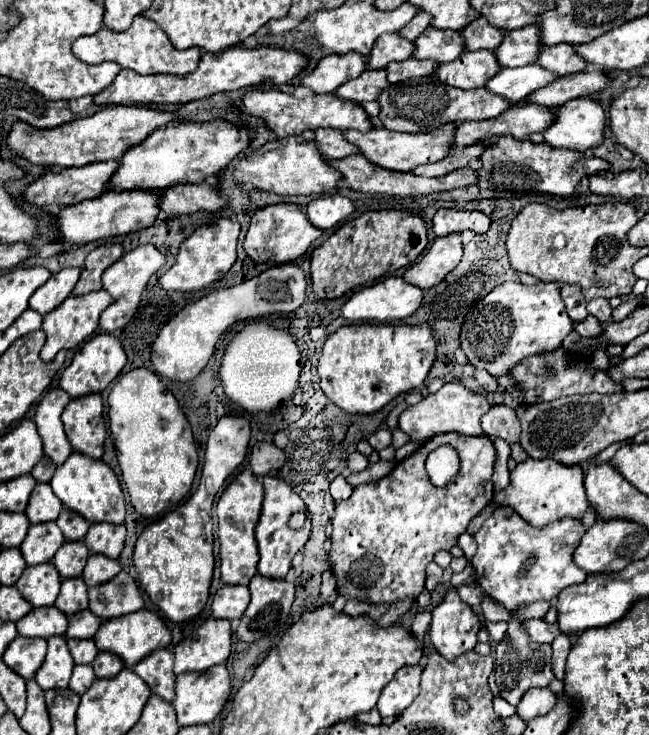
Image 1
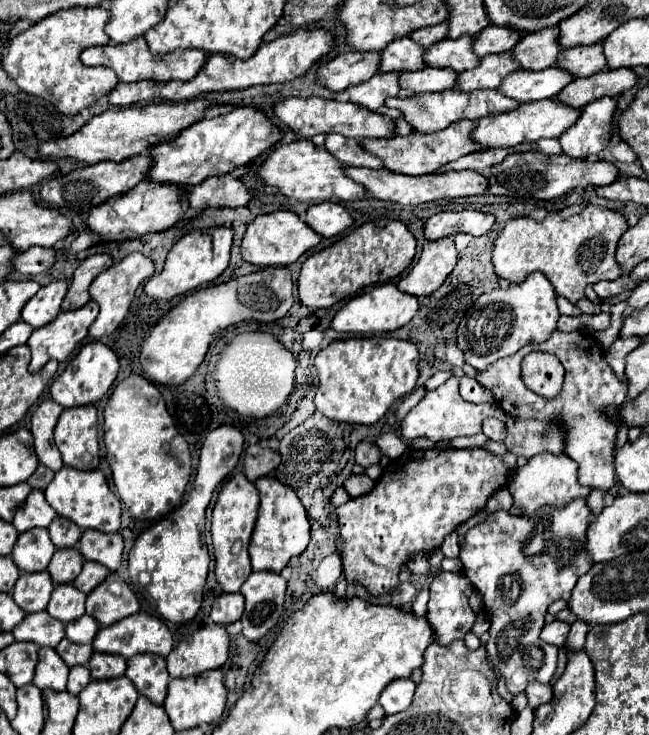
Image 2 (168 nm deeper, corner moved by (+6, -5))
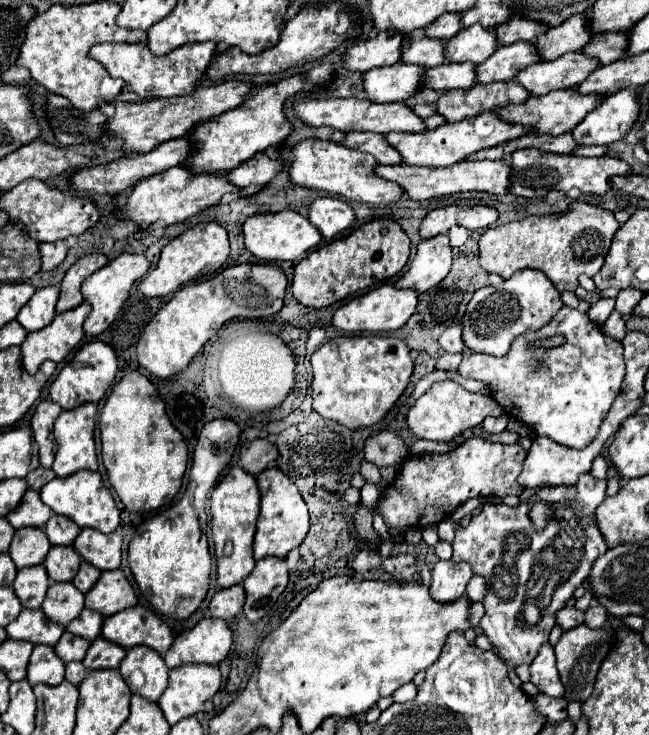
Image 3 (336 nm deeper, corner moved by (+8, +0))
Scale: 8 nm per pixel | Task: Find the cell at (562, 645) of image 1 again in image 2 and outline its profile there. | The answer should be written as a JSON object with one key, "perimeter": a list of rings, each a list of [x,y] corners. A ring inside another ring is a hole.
{"perimeter":[[[586,621],[572,623],[572,629],[570,629],[568,641],[566,641],[566,649],[584,649],[586,633],[588,633],[588,623]]]}

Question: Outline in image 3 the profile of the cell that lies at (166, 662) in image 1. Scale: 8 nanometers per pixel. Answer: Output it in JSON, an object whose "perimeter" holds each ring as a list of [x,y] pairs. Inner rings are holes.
{"perimeter":[[[146,646],[130,648],[120,664],[120,674],[133,694],[156,702],[168,686],[168,668],[158,652]]]}

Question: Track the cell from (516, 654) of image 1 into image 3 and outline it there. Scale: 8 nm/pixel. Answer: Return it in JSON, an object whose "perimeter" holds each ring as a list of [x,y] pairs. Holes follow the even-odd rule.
{"perimeter":[[[584,474],[576,486],[558,486],[558,488],[542,488],[528,502],[520,506],[506,504],[484,504],[480,514],[470,520],[466,528],[456,526],[454,546],[454,562],[468,562],[472,572],[486,580],[488,592],[484,602],[486,614],[480,620],[482,632],[494,646],[494,652],[510,666],[516,668],[520,664],[530,664],[544,642],[548,642],[548,634],[554,628],[554,614],[564,606],[566,600],[572,598],[572,592],[586,580],[592,562],[608,550],[598,526],[596,526],[596,508],[606,498],[606,480],[596,480],[592,474]],[[546,504],[554,508],[554,512],[544,512],[550,518],[536,524],[532,518],[532,508]]]}

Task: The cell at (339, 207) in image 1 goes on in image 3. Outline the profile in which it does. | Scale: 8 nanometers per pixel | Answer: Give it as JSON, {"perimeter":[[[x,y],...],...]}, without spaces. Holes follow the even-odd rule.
{"perimeter":[[[316,198],[310,204],[308,220],[320,230],[320,234],[330,240],[338,232],[346,230],[354,222],[352,206],[340,198]]]}

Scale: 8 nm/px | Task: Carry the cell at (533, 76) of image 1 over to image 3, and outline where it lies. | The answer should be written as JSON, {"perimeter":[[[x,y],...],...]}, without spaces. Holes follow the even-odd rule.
{"perimeter":[[[568,52],[558,60],[536,62],[514,76],[514,82],[526,86],[526,90],[534,96],[548,94],[560,88],[574,88],[586,76],[598,68],[598,60],[584,56],[582,52]]]}

